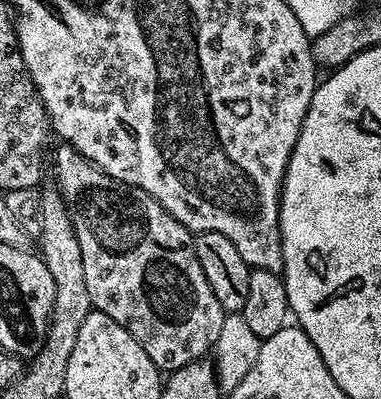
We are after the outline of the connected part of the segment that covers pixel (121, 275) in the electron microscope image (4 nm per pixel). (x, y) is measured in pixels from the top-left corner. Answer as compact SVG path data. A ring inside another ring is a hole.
M65 144L59 145L59 147L54 154L54 170L58 173L56 186L66 202L66 209L69 210L72 220L72 228L76 232L76 240L80 244L80 260L84 262L84 281L88 287L91 307L104 312L104 316L112 316L112 320L116 320L116 324L120 324L120 328L128 328L128 332L132 332L132 336L136 336L140 348L144 348L144 352L148 352L148 360L152 360L152 364L156 364L158 369L163 372L179 370L181 366L199 361L203 356L209 355L214 341L220 336L220 328L224 324L227 311L223 310L220 300L216 300L216 292L212 292L212 288L208 288L208 280L204 280L204 268L200 268L200 260L196 260L194 251L194 234L187 230L184 224L177 222L148 192L108 176L99 166L93 166L83 154L76 152L76 148Z

